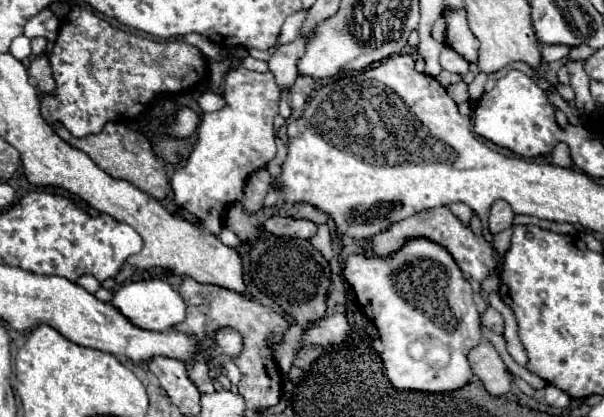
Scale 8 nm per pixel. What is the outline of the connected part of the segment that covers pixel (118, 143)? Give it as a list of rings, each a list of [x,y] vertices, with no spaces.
[[[108,122],[102,132],[90,134],[90,136],[82,136],[82,138],[72,136],[62,124],[54,124],[52,128],[56,130],[56,134],[58,134],[64,142],[72,144],[72,148],[78,148],[78,150],[86,152],[86,154],[94,160],[94,164],[100,166],[104,172],[108,172],[112,178],[118,178],[118,180],[124,178],[124,180],[128,180],[130,184],[134,184],[136,188],[140,188],[142,192],[150,194],[150,196],[156,198],[156,200],[164,200],[164,198],[168,196],[168,192],[170,192],[170,182],[168,182],[168,178],[166,178],[166,168],[164,168],[164,164],[156,158],[156,154],[152,152],[152,146],[150,146],[150,142],[148,142],[148,138],[146,138],[142,132],[130,130],[130,128],[128,128],[126,124],[122,124],[122,122]]]

